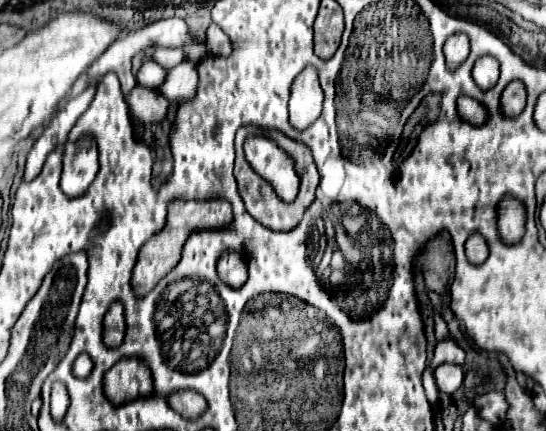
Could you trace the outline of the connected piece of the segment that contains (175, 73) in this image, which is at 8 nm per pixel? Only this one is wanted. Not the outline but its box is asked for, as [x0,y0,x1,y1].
[158,60,198,102]

